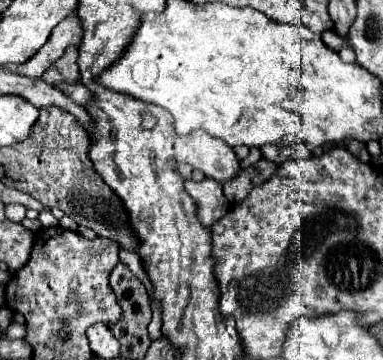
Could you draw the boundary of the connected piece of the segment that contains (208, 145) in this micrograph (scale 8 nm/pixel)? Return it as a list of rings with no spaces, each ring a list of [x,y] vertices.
[[[206,132],[178,136],[174,150],[178,162],[188,162],[192,168],[202,170],[208,178],[214,178],[220,184],[230,182],[240,172],[240,160],[234,150],[220,138],[212,138]]]

